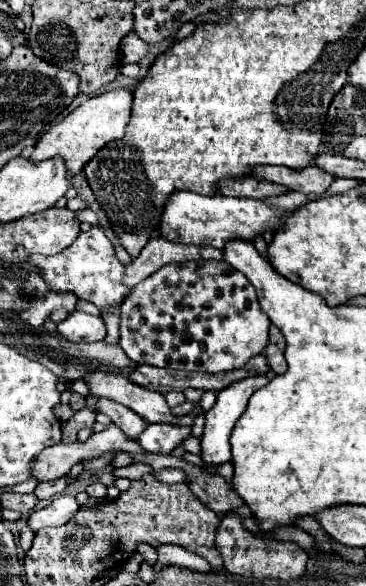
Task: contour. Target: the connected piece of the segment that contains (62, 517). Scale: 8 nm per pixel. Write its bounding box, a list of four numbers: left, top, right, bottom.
[28,495,80,531]

